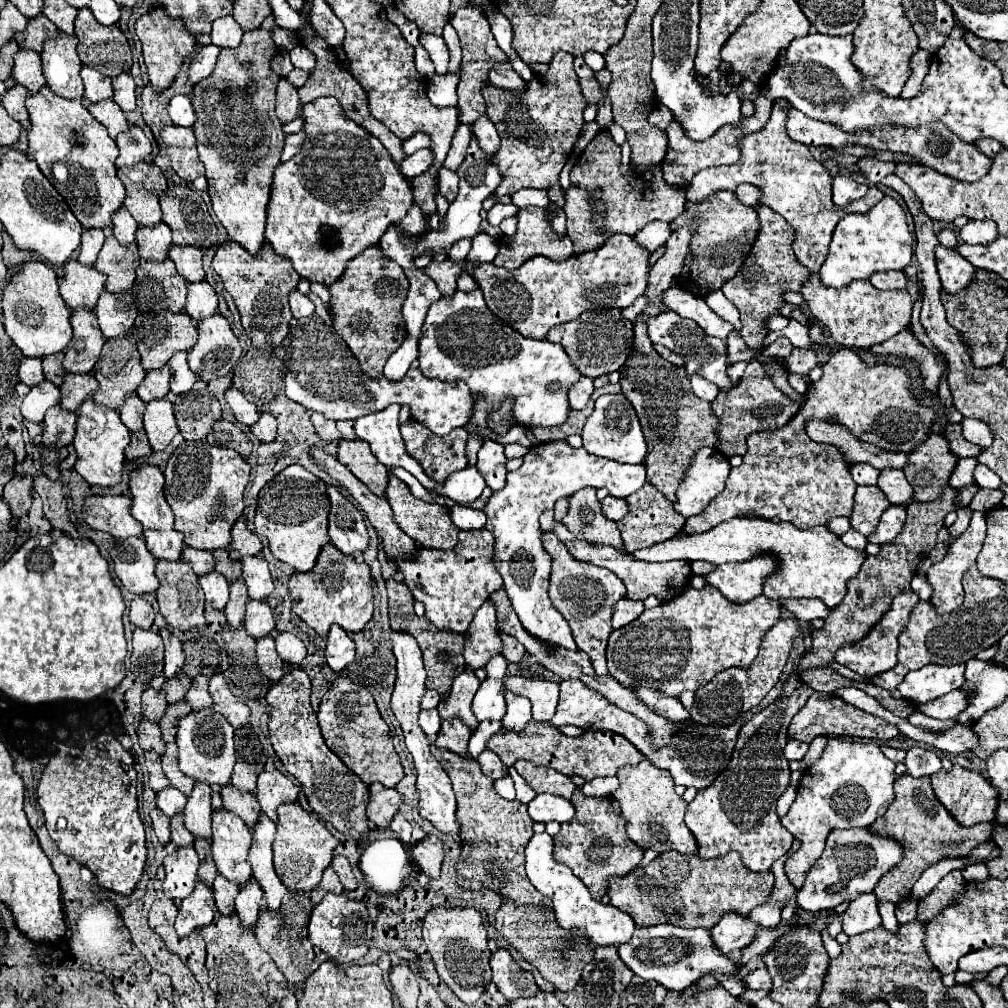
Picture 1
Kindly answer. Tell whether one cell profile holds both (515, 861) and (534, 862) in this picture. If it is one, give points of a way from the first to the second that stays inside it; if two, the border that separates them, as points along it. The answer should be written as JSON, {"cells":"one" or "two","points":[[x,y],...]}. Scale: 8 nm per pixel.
{"cells":"two","points":[[534,833],[524,851],[525,870],[531,884],[543,896],[551,899],[552,907]]}

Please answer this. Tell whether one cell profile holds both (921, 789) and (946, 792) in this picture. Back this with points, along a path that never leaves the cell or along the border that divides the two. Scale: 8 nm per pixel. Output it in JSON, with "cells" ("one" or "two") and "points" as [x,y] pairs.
{"cells":"two","points":[[930,776],[930,781],[937,798],[961,826],[971,827],[980,823],[994,823]]}

